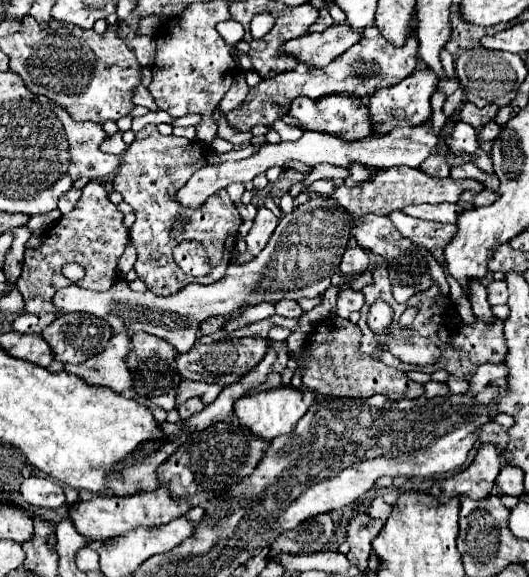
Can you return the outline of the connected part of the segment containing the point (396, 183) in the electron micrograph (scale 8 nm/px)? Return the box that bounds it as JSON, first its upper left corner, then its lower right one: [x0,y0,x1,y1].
[309,167,485,217]

